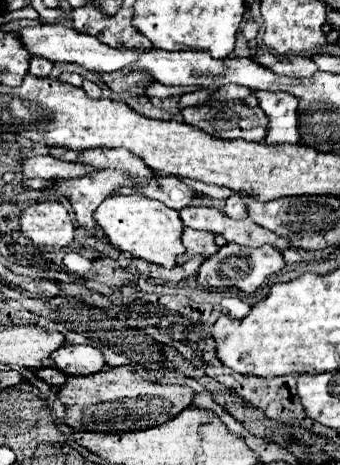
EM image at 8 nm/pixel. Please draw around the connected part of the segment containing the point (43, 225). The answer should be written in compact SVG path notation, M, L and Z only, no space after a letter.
M41 200L19 216L21 234L45 246L67 246L73 240L73 222L59 200Z

